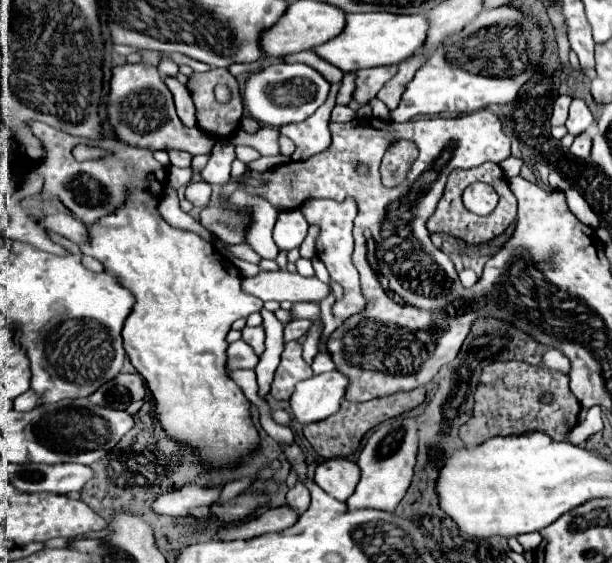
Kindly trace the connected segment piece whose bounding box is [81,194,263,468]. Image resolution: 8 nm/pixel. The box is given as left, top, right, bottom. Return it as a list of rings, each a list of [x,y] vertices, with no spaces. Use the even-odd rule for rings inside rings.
[[[133,194],[131,200],[121,208],[117,210],[115,214],[109,214],[107,218],[101,218],[99,222],[91,224],[89,226],[89,236],[91,236],[91,242],[89,244],[83,244],[81,246],[81,252],[83,254],[89,254],[93,258],[97,258],[101,264],[105,264],[105,272],[109,272],[111,276],[115,276],[123,286],[127,286],[133,294],[135,294],[135,306],[133,306],[133,312],[129,314],[129,318],[125,320],[125,328],[123,328],[123,346],[125,346],[125,352],[131,360],[131,364],[135,366],[135,370],[143,376],[143,380],[147,382],[147,388],[151,390],[153,394],[153,400],[155,400],[155,420],[161,424],[161,428],[165,430],[165,434],[169,438],[175,438],[175,442],[195,450],[195,456],[199,458],[199,464],[201,466],[207,466],[207,468],[233,468],[233,466],[239,466],[239,460],[245,458],[247,454],[251,454],[251,450],[259,450],[259,432],[251,420],[251,402],[245,398],[243,390],[231,380],[229,376],[229,366],[227,366],[227,332],[231,330],[231,324],[237,320],[237,318],[243,318],[243,316],[249,316],[251,312],[259,312],[263,308],[263,302],[255,296],[249,296],[241,290],[241,274],[239,270],[225,258],[221,256],[215,246],[207,240],[203,240],[199,234],[195,232],[189,232],[189,230],[179,230],[179,228],[173,228],[169,226],[157,212],[157,206],[145,198],[145,194]]]

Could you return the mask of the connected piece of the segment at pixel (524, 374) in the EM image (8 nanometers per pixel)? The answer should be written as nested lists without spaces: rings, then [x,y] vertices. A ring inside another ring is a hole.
[[[519,360],[493,362],[481,374],[473,416],[459,428],[459,438],[465,446],[477,446],[493,436],[523,432],[545,432],[553,440],[565,440],[567,432],[577,424],[579,410],[581,404],[569,390],[569,376]],[[545,394],[551,394],[551,402],[541,400]]]

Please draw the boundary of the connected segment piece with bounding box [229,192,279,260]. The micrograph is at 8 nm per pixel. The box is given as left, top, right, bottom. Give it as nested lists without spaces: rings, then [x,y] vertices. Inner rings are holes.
[[[235,192],[229,200],[235,208],[245,208],[251,210],[251,228],[247,230],[247,244],[261,256],[261,258],[269,258],[275,260],[277,258],[277,246],[271,238],[271,230],[273,224],[279,216],[279,210],[273,208],[267,200],[259,198],[259,196],[249,196],[245,192]]]

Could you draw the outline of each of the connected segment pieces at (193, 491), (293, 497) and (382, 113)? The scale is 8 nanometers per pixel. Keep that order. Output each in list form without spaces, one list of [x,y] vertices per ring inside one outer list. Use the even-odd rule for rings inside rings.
[[[183,486],[181,490],[163,494],[155,500],[153,510],[167,516],[187,516],[191,508],[209,506],[217,502],[221,488],[201,488],[201,486]]]
[[[297,482],[295,488],[287,492],[287,506],[291,506],[297,514],[303,514],[309,506],[309,490]]]
[[[371,100],[369,102],[369,106],[373,108],[373,116],[375,118],[381,118],[381,120],[385,120],[385,122],[391,122],[391,110],[381,102],[381,100]]]

